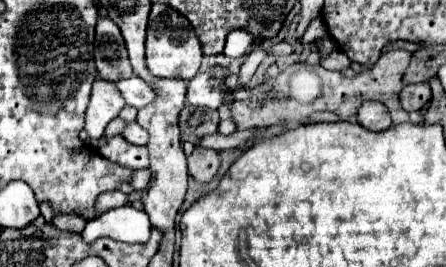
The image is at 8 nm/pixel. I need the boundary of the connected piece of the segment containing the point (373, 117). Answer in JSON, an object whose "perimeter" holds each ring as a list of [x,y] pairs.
{"perimeter":[[[364,102],[358,110],[358,122],[366,128],[366,130],[374,130],[374,132],[380,132],[380,130],[386,130],[392,126],[392,120],[390,120],[390,112],[386,110],[386,106],[382,106],[380,102]]]}

